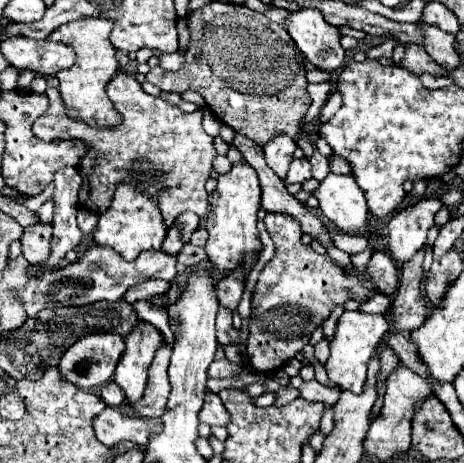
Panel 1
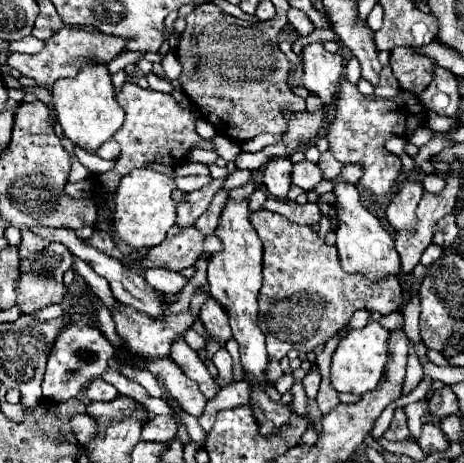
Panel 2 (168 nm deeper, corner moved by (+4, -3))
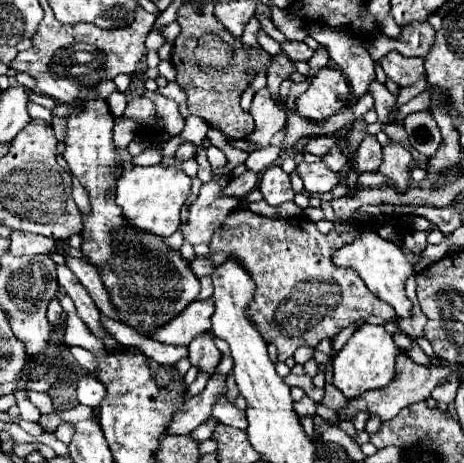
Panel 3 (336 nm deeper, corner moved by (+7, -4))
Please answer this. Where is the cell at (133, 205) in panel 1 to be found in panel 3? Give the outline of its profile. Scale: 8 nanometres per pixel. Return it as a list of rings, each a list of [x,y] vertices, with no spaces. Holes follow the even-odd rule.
[[[133,166],[131,170],[123,170],[119,180],[117,180],[117,206],[123,208],[123,216],[129,224],[133,224],[135,228],[143,228],[145,232],[153,232],[157,236],[171,236],[177,228],[179,228],[179,210],[185,204],[187,196],[191,194],[191,178],[179,168],[179,166]]]

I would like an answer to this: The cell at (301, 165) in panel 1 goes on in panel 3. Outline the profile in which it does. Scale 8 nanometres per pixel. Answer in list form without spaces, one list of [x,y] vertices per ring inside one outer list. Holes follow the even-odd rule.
[[[301,162],[295,170],[303,178],[307,192],[325,194],[325,192],[331,192],[339,184],[339,176],[331,172],[323,162],[315,162],[315,164]]]

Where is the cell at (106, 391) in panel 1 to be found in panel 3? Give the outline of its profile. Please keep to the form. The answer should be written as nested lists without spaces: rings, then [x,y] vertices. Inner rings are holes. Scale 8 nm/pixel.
[[[85,374],[77,380],[77,398],[81,404],[91,406],[91,408],[99,408],[101,400],[105,398],[105,386],[91,374]]]

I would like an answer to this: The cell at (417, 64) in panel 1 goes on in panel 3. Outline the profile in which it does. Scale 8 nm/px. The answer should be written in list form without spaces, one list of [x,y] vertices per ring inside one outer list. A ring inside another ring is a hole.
[[[389,52],[387,56],[383,56],[383,60],[379,64],[381,64],[383,72],[387,74],[387,78],[393,80],[395,84],[399,84],[401,88],[411,86],[413,82],[417,82],[419,78],[425,76],[421,58],[405,58],[399,52]]]

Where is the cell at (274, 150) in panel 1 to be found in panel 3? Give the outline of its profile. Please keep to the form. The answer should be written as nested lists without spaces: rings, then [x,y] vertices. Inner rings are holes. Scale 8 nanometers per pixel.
[[[269,166],[263,174],[261,174],[261,182],[259,182],[259,192],[263,194],[263,200],[271,206],[279,206],[287,200],[295,198],[295,192],[291,188],[291,180],[289,174],[281,170],[281,166]]]

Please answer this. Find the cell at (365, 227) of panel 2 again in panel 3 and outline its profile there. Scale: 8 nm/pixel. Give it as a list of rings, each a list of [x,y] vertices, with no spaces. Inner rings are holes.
[[[363,228],[363,234],[361,234],[361,238],[357,238],[357,242],[347,244],[341,250],[337,250],[335,256],[333,256],[333,262],[337,266],[347,266],[347,268],[353,268],[355,272],[359,272],[359,276],[363,278],[367,288],[379,300],[383,300],[389,306],[393,306],[399,318],[413,316],[413,304],[405,296],[405,282],[415,272],[415,268],[407,260],[407,256],[403,254],[403,250],[399,246],[395,246],[393,242],[383,240],[373,228]]]

